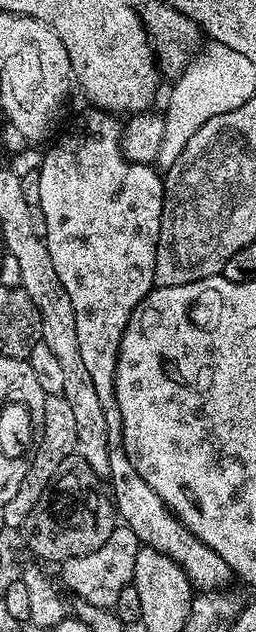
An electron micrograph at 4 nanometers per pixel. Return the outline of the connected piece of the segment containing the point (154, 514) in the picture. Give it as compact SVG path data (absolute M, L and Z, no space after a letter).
M98 109L87 110L91 111L81 112L80 115L76 117L75 124L73 124L67 132L64 133L63 131L62 134L60 134L58 138L43 151L43 160L41 161L38 170L41 179L40 207L45 215L45 224L48 230L45 242L49 249L49 257L53 257L53 269L57 269L57 277L61 277L61 285L65 289L65 293L69 293L69 301L73 305L73 321L77 321L77 345L81 349L81 361L85 364L85 370L89 373L89 378L92 379L93 385L97 389L97 397L101 400L101 409L105 409L105 421L107 422L107 429L109 431L109 450L111 450L109 453L109 473L106 475L106 480L109 482L109 494L114 502L115 510L118 518L121 520L122 526L133 529L133 533L137 533L137 537L142 546L152 547L153 549L157 549L159 553L165 553L169 557L173 557L173 561L177 561L177 565L181 565L181 569L187 575L187 579L190 581L192 588L223 589L228 586L227 582L232 582L233 579L229 565L225 565L225 561L220 555L213 553L213 549L209 549L209 545L205 545L205 541L198 539L198 537L194 535L193 532L191 532L191 530L177 518L177 516L175 516L174 511L168 509L165 505L165 501L161 501L161 497L157 497L157 493L153 493L153 488L142 479L141 473L137 473L137 469L133 469L133 461L129 461L127 454L120 449L123 446L123 426L121 425L121 409L117 409L117 397L115 396L117 357L119 356L119 346L121 345L123 330L129 321L129 317L135 312L139 302L155 287L157 241L159 240L159 234L161 233L161 209L163 208L163 175L160 174L152 164L134 163L123 156L123 150L119 144L121 141L121 133L123 132L123 123L120 122L120 120L115 120L118 118L116 118L112 112L100 111Z

